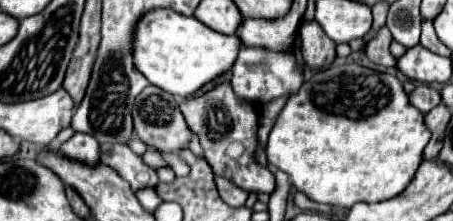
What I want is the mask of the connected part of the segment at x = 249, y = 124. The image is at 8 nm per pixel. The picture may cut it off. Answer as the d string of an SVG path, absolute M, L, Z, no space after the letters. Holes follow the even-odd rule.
M222 82L214 90L206 92L206 94L200 94L200 96L194 96L188 102L182 102L180 110L182 110L190 130L200 136L200 144L204 148L204 158L208 160L208 164L212 166L216 176L232 180L238 188L242 188L246 192L266 192L266 194L270 194L274 190L272 172L254 162L256 132L258 132L258 110L248 102L236 100L228 82ZM234 142L244 146L244 152L238 158L228 154L228 148Z

